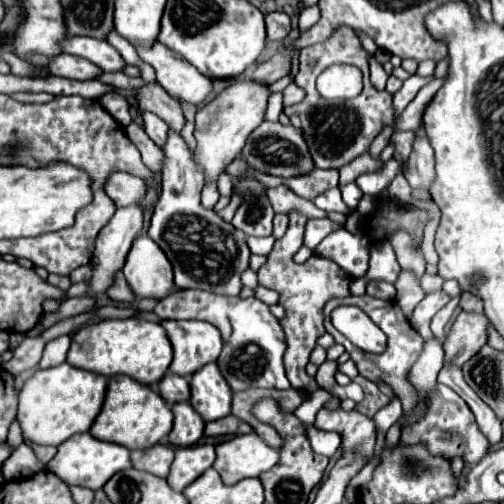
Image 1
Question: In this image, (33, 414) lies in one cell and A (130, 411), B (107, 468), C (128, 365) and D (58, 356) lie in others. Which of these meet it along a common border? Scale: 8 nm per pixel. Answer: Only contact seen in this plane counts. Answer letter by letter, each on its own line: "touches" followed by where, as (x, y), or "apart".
A: touches (101, 406)
B: touches (71, 436)
C: touches (86, 369)
D: touches (50, 367)

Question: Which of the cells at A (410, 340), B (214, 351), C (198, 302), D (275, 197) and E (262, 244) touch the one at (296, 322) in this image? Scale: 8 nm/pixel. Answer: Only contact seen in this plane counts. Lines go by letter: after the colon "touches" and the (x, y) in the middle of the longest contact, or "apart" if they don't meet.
A: touches (323, 309)
B: apart
C: touches (284, 353)
D: touches (298, 212)
E: touches (271, 248)

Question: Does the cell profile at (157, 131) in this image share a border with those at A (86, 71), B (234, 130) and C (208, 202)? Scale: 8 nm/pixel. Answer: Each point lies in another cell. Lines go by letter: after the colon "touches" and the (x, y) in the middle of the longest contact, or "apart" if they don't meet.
A: apart
B: apart
C: apart

